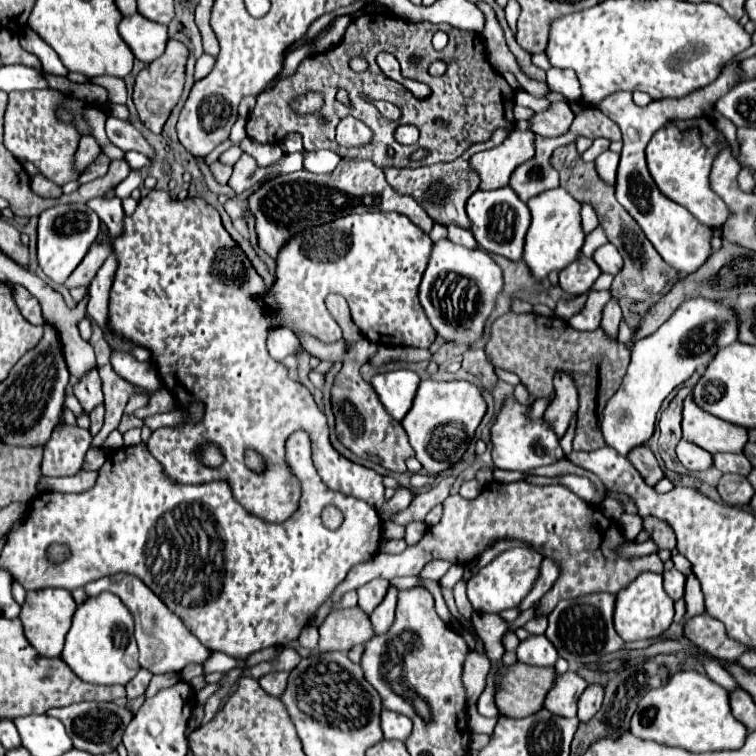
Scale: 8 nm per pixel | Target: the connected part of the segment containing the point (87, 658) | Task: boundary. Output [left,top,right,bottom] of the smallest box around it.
[61,593,141,685]

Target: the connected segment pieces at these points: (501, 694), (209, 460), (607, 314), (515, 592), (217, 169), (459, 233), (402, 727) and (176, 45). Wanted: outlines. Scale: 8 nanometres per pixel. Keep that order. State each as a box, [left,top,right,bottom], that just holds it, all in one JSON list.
[[495,661,555,719],[201,445,221,465],[601,299,623,339],[467,547,543,613],[209,161,231,185],[449,225,477,249],[381,709,413,741],[133,39,189,133]]

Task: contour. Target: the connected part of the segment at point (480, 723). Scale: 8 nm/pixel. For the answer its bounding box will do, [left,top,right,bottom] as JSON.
[467,705,497,733]

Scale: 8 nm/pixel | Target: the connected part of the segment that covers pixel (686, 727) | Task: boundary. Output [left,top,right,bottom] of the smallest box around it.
[631,671,747,753]

